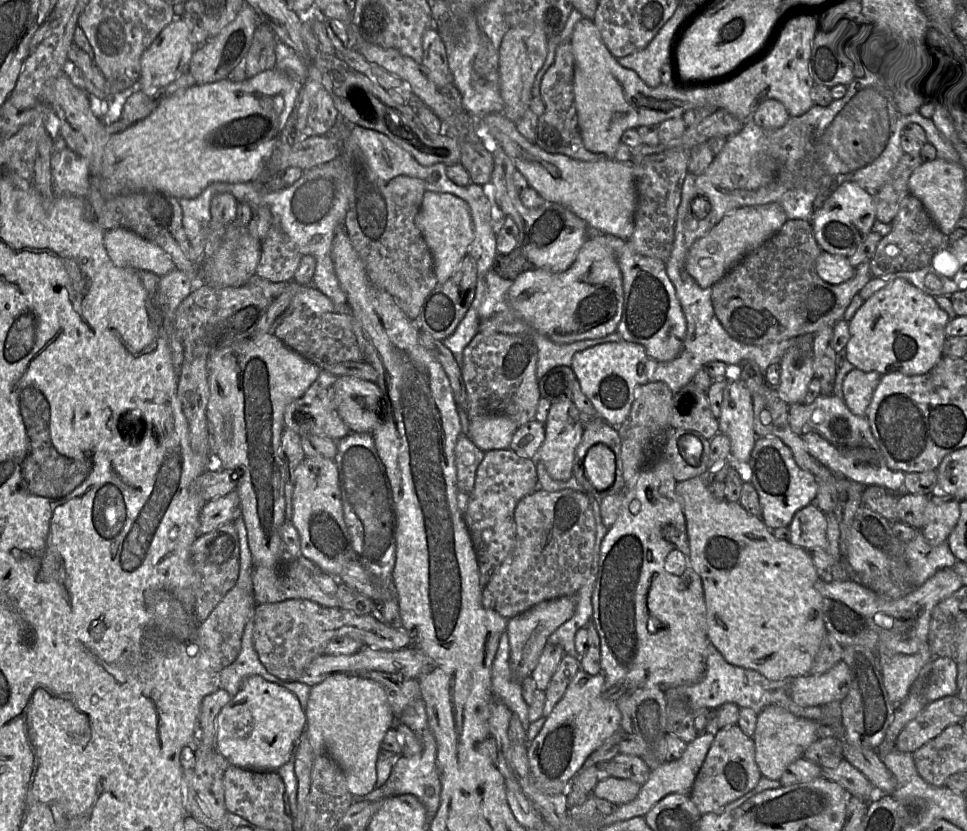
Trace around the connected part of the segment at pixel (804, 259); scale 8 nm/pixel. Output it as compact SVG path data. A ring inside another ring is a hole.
M787 219L781 229L762 245L748 253L732 270L712 286L712 303L720 323L734 339L749 345L770 343L814 334L825 326L834 327L844 319L844 313L854 295L873 277L870 262L855 267L854 276L841 284L823 280L816 270L822 248L817 243L811 222L803 219Z

